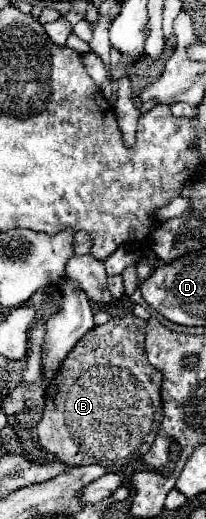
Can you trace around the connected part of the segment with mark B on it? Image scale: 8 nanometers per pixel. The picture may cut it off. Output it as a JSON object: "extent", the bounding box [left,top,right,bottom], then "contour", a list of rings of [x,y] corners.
{"extent":[38,315,164,473],"contour":[[[134,315],[114,317],[90,329],[46,391],[38,439],[44,449],[68,465],[98,463],[112,473],[144,457],[162,421],[160,385],[164,375],[146,361],[146,321]]]}

